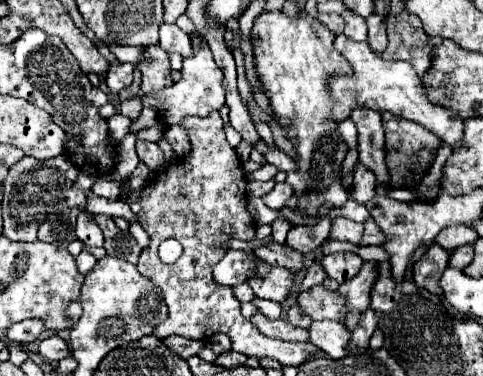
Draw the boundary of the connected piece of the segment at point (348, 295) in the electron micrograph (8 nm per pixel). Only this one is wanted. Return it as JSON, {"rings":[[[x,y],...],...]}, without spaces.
{"rings":[[[369,260],[369,262],[363,262],[363,268],[357,272],[357,276],[341,284],[339,292],[347,300],[347,310],[363,312],[369,308],[371,290],[373,290],[377,276],[379,276],[379,262]]]}

